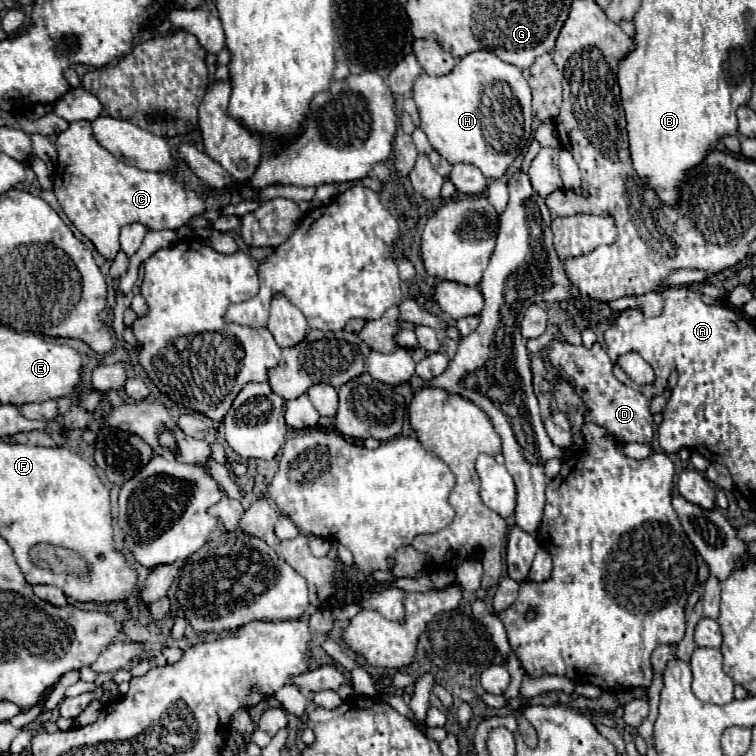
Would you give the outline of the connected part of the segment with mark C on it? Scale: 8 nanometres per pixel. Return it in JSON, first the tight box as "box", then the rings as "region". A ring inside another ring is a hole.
{"box":[54,120,206,260],"region":[[[86,120],[72,122],[68,126],[68,130],[58,134],[56,150],[58,150],[58,164],[54,168],[54,194],[56,194],[62,210],[64,210],[64,202],[66,202],[66,210],[64,210],[66,216],[94,244],[98,254],[104,256],[106,260],[114,260],[114,256],[120,252],[118,234],[124,224],[140,222],[148,230],[176,230],[206,210],[204,198],[200,194],[196,194],[194,190],[190,190],[186,184],[176,182],[172,174],[144,172],[144,170],[138,170],[138,168],[126,164],[124,160],[118,160],[112,152],[108,152],[94,140],[92,126]]]}

